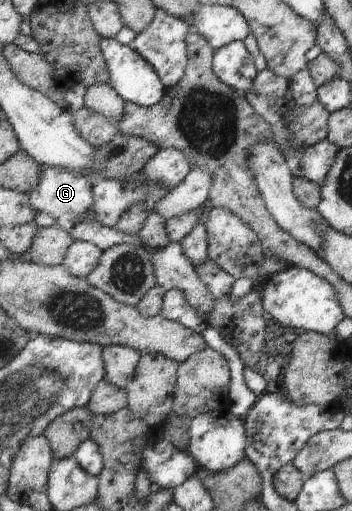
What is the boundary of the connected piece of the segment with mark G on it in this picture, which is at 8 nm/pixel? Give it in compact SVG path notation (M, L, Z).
M40 165L40 180L27 192L30 206L35 212L34 223L38 227L63 228L74 241L94 243L101 251L110 247L131 244L142 245L139 237L120 232L116 227L105 227L98 222L95 213L92 185L76 171L52 165Z

